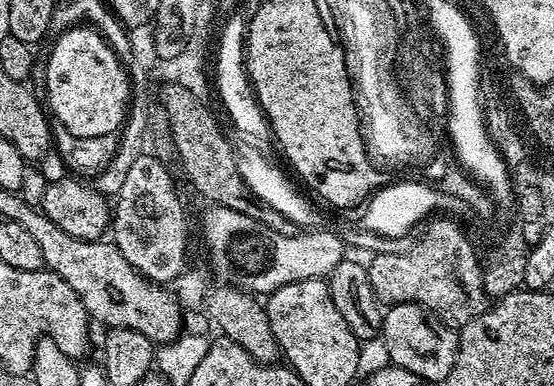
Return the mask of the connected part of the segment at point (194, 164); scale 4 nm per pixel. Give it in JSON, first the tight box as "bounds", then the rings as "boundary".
{"bounds":[161,83,287,232],"boundary":[[[166,83],[161,92],[161,104],[165,107],[165,120],[169,123],[169,140],[177,151],[177,160],[189,179],[189,184],[210,205],[239,210],[256,220],[262,220],[280,232],[286,231],[287,221],[275,209],[263,206],[259,197],[249,191],[240,176],[234,145],[229,145],[219,121],[213,117],[209,104],[185,90],[183,86]]]}

